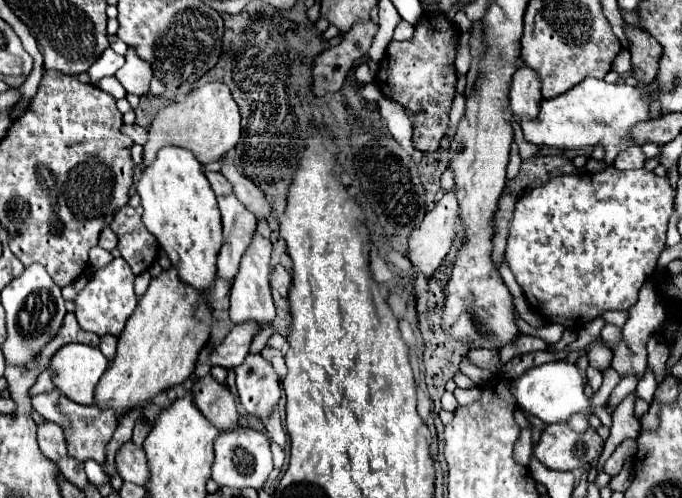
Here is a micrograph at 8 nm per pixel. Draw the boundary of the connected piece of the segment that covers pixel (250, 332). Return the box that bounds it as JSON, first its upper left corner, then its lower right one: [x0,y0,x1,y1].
[208,321,258,369]

